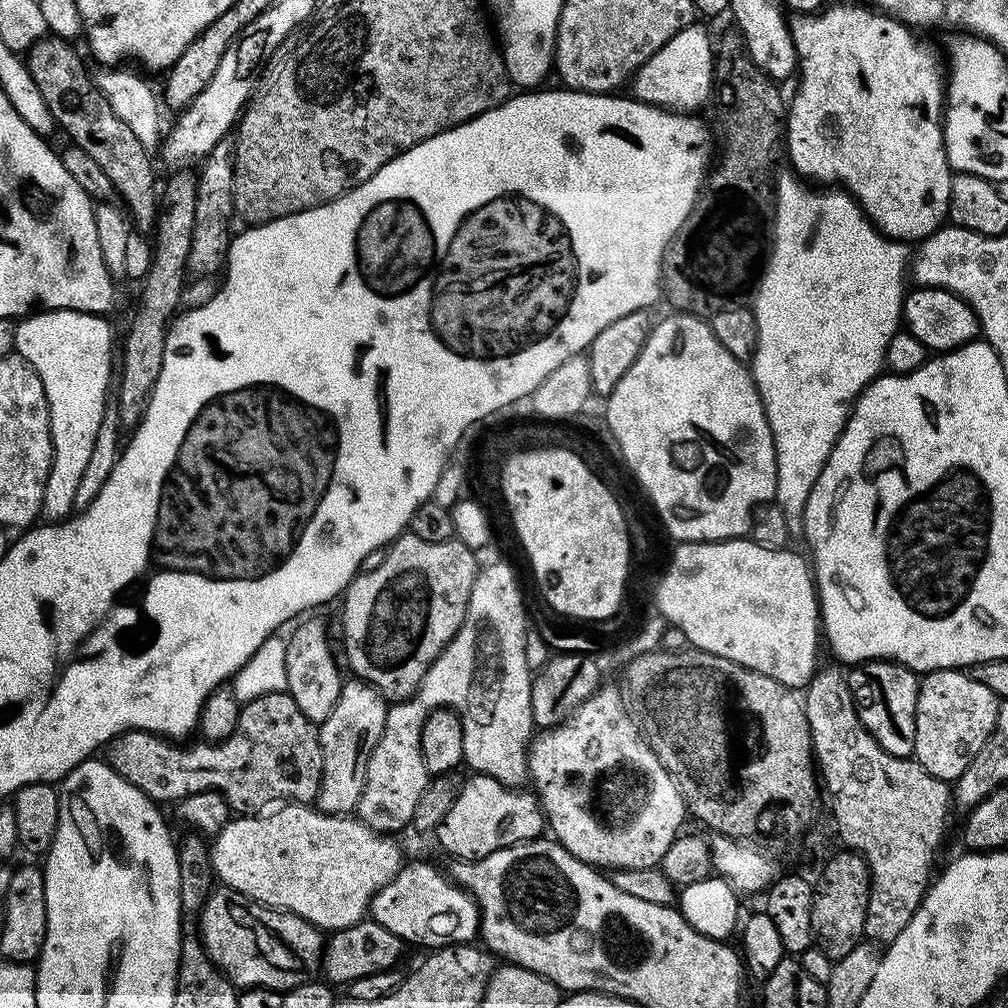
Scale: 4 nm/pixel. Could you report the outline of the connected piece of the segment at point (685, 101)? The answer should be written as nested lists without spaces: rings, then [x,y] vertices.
[[[699,22],[687,24],[658,54],[645,62],[630,81],[631,95],[642,104],[652,104],[656,108],[671,110],[681,114],[691,113],[692,108],[700,108],[712,92],[716,75],[716,52],[714,40]]]

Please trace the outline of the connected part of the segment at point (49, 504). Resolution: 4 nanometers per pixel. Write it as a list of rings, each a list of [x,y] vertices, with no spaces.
[[[41,310],[35,314],[28,314],[16,324],[15,351],[20,359],[25,360],[37,374],[42,378],[44,393],[48,399],[48,417],[50,418],[50,430],[52,431],[52,465],[48,471],[48,477],[44,483],[44,497],[40,503],[42,516],[45,521],[59,522],[68,519],[74,512],[74,494],[77,493],[78,482],[81,475],[85,472],[86,462],[90,459],[90,454],[94,451],[94,442],[98,435],[98,428],[102,423],[103,408],[110,400],[110,388],[108,383],[114,380],[114,360],[112,364],[112,328],[107,324],[104,316],[91,316],[89,312],[61,312],[59,310]]]

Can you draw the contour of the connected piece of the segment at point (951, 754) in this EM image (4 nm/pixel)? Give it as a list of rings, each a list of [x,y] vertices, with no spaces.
[[[944,668],[920,680],[912,756],[934,778],[954,782],[986,746],[996,725],[1001,697],[964,670]]]

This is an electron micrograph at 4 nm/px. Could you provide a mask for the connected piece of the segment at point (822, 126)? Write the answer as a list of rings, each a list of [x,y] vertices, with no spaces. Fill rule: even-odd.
[[[840,4],[837,8],[829,7],[823,14],[792,14],[787,17],[788,29],[796,47],[800,89],[797,90],[796,97],[793,100],[791,98],[790,107],[787,109],[786,160],[792,163],[791,171],[805,181],[817,180],[820,183],[817,185],[820,186],[842,186],[843,191],[859,204],[868,219],[888,239],[897,242],[919,242],[931,236],[945,223],[948,216],[948,199],[954,172],[948,166],[948,155],[944,149],[942,117],[946,103],[946,76],[942,71],[941,61],[940,64],[936,61],[931,46],[916,40],[917,33],[913,29],[891,16],[885,16],[883,12],[860,4]]]

